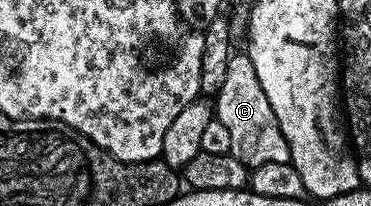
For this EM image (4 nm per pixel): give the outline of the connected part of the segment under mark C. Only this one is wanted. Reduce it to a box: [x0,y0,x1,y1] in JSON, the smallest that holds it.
[213,54,289,169]

